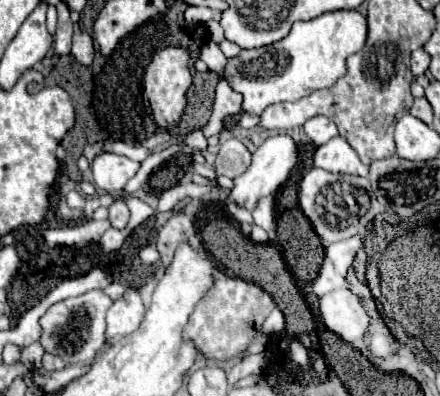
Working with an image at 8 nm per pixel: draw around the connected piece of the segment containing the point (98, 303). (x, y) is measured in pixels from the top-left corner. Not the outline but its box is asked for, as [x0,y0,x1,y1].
[40,291,112,365]

